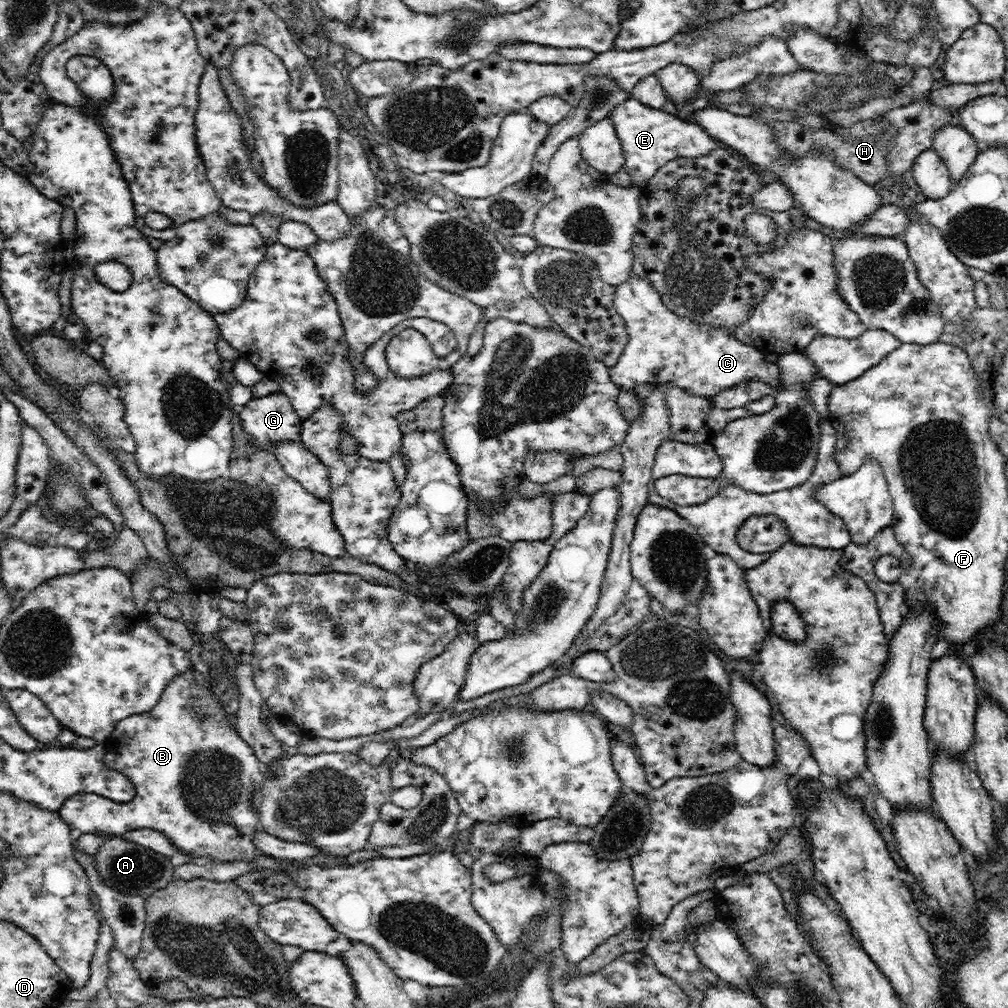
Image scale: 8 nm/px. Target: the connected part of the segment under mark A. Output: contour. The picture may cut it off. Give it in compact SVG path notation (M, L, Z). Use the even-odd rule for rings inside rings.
M122 836L107 837L100 844L98 852L94 854L94 862L98 875L109 888L128 896L144 896L145 898L155 891L166 888L173 881L172 876L177 863L171 857L154 852L136 842L128 841Z

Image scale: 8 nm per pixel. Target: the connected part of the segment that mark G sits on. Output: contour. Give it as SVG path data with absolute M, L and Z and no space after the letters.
M278 389L263 398L252 398L239 414L243 431L247 440L254 446L272 451L276 442L298 442L300 440L300 424L303 420L295 412L288 396Z

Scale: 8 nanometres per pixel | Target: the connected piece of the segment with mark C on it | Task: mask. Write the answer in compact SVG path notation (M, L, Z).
M634 274L626 283L620 284L620 287L615 287L614 290L614 305L618 314L624 319L629 337L618 362L609 367L609 375L618 388L633 390L638 384L670 383L688 393L712 399L719 392L747 380L758 379L770 385L774 391L779 387L780 369L776 363L767 361L763 352L738 341L733 331L724 327L710 327L710 324L698 324L689 318L680 318L664 305L660 293L646 279Z

